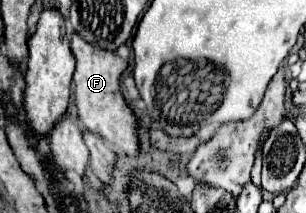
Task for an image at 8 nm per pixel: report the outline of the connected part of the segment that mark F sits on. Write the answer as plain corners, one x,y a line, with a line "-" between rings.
77,32
71,36
71,52
77,60
77,70
73,74
73,106
77,108
79,122
87,128
99,134
107,144
113,148
135,156
139,146
137,146
137,118
125,104
121,90
119,90
119,76
127,68
127,60
119,58
117,52
101,50
85,42

